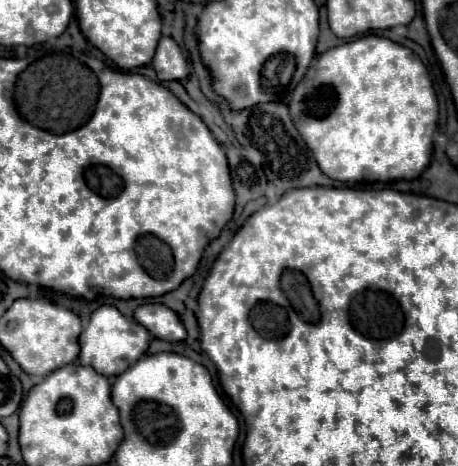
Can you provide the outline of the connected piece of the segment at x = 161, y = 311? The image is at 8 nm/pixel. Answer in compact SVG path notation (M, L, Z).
M143 304L135 310L135 320L143 324L153 336L167 342L179 342L187 338L185 326L179 316L163 304Z

